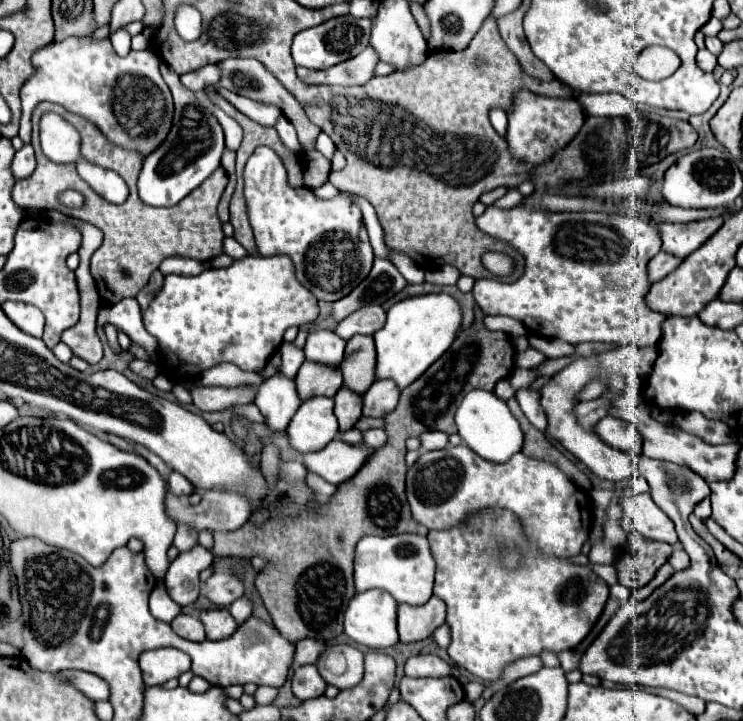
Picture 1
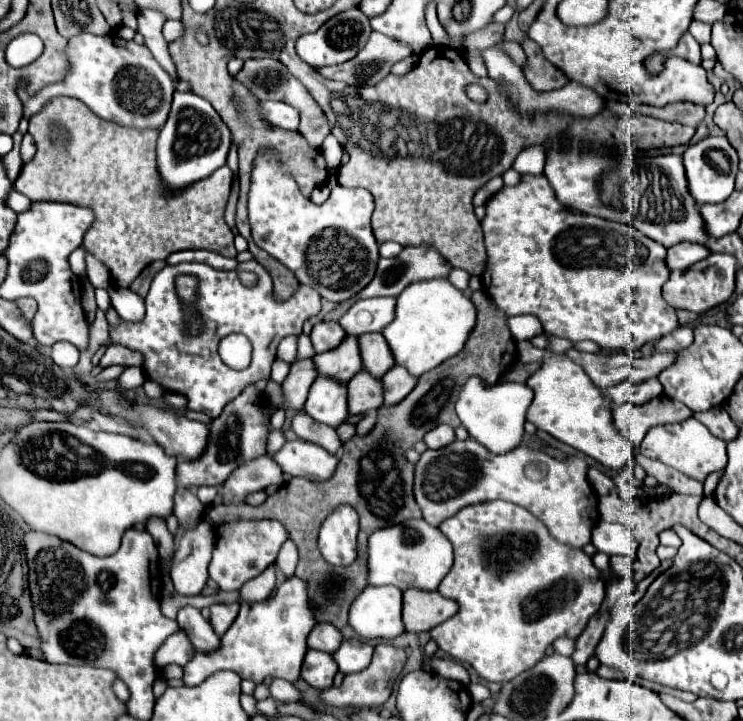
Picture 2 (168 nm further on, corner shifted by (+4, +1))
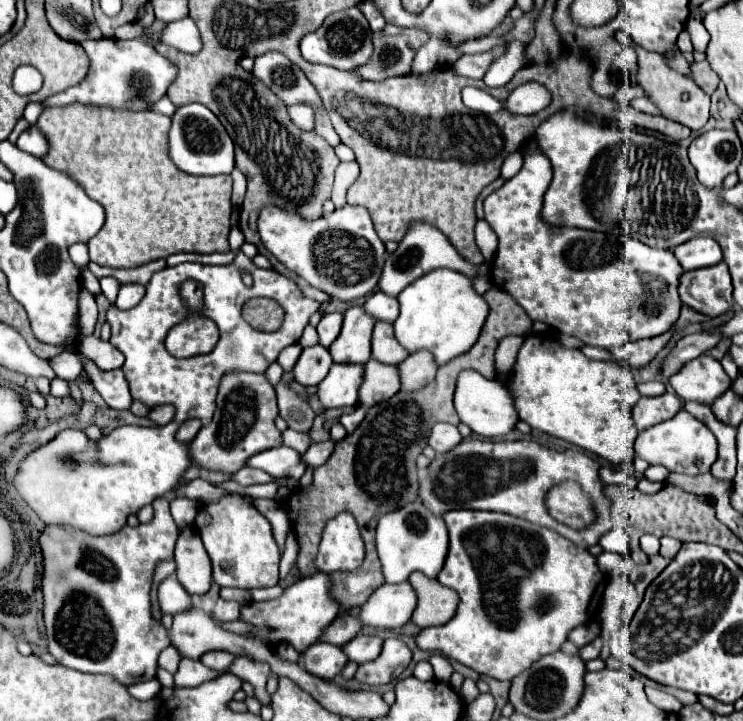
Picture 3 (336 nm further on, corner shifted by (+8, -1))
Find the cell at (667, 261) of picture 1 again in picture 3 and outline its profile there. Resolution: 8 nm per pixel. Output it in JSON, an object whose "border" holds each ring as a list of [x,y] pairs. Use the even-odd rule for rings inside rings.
{"border":[[[696,238],[688,240],[688,244],[680,244],[676,258],[684,270],[696,270],[722,262],[722,248],[712,238]]]}

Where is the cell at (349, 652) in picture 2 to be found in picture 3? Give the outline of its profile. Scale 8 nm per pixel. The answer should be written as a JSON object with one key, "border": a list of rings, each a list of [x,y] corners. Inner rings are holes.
{"border":[[[358,634],[356,638],[352,638],[346,646],[344,646],[344,652],[346,656],[350,656],[352,662],[356,664],[364,664],[368,660],[374,660],[380,656],[382,652],[382,638],[378,636],[364,636],[364,634]]]}

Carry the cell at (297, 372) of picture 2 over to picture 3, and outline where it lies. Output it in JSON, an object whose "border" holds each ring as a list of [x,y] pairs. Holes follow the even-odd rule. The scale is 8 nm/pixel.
{"border":[[[316,344],[302,350],[292,372],[296,382],[300,382],[302,386],[316,386],[326,378],[330,366],[332,366],[332,356],[328,348],[322,344]]]}

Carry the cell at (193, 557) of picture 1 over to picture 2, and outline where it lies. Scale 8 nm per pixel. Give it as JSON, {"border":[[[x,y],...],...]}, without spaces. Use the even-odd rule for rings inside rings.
{"border":[[[200,522],[196,528],[182,534],[170,568],[176,594],[196,596],[202,592],[208,580],[208,562],[212,558],[214,540],[214,528],[208,522]]]}

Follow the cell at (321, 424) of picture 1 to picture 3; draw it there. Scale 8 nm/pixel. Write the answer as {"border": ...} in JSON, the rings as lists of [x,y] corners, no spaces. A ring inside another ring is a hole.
{"border":[[[332,364],[328,376],[318,384],[318,398],[324,408],[356,406],[362,378],[364,364]]]}

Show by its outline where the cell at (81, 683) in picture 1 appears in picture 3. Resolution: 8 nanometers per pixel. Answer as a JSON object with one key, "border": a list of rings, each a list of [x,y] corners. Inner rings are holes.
{"border":[[[152,678],[148,682],[138,682],[138,684],[132,684],[128,686],[128,692],[138,698],[138,700],[150,700],[150,698],[156,698],[162,690],[162,684],[158,682],[158,678]]]}

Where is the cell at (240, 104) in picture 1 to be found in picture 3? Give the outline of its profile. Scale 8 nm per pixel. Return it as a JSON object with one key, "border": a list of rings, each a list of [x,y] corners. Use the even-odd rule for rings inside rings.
{"border":[[[288,106],[290,116],[298,128],[312,130],[314,128],[314,108],[310,106]]]}

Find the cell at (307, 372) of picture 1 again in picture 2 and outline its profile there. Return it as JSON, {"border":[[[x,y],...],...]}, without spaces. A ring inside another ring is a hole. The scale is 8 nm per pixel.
{"border":[[[346,336],[336,350],[316,354],[312,362],[318,376],[330,376],[340,384],[346,384],[356,372],[362,370],[356,336]]]}

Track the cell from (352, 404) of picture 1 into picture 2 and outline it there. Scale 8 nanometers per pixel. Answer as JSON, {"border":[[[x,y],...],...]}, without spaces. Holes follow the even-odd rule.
{"border":[[[358,372],[346,384],[348,388],[348,414],[362,414],[376,410],[382,404],[382,384],[368,372]]]}

